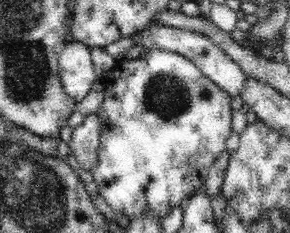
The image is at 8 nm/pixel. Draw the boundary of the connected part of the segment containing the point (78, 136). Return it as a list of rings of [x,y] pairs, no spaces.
[[[96,113],[87,114],[81,124],[72,132],[69,148],[81,168],[88,172],[96,165],[98,159],[98,146],[102,134],[101,123]]]

